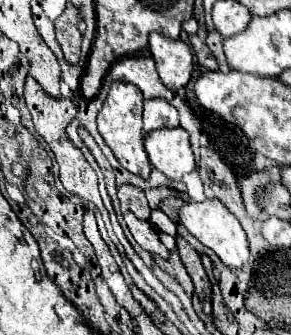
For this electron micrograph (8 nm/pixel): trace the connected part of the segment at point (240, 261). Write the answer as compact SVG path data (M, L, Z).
M204 199L200 203L184 203L178 211L178 219L180 223L190 231L190 235L194 235L202 245L210 247L220 261L230 267L230 269L238 269L242 267L248 257L250 257L250 249L248 249L248 241L246 241L246 233L240 225L240 221L220 203L220 201L212 201L212 199Z

